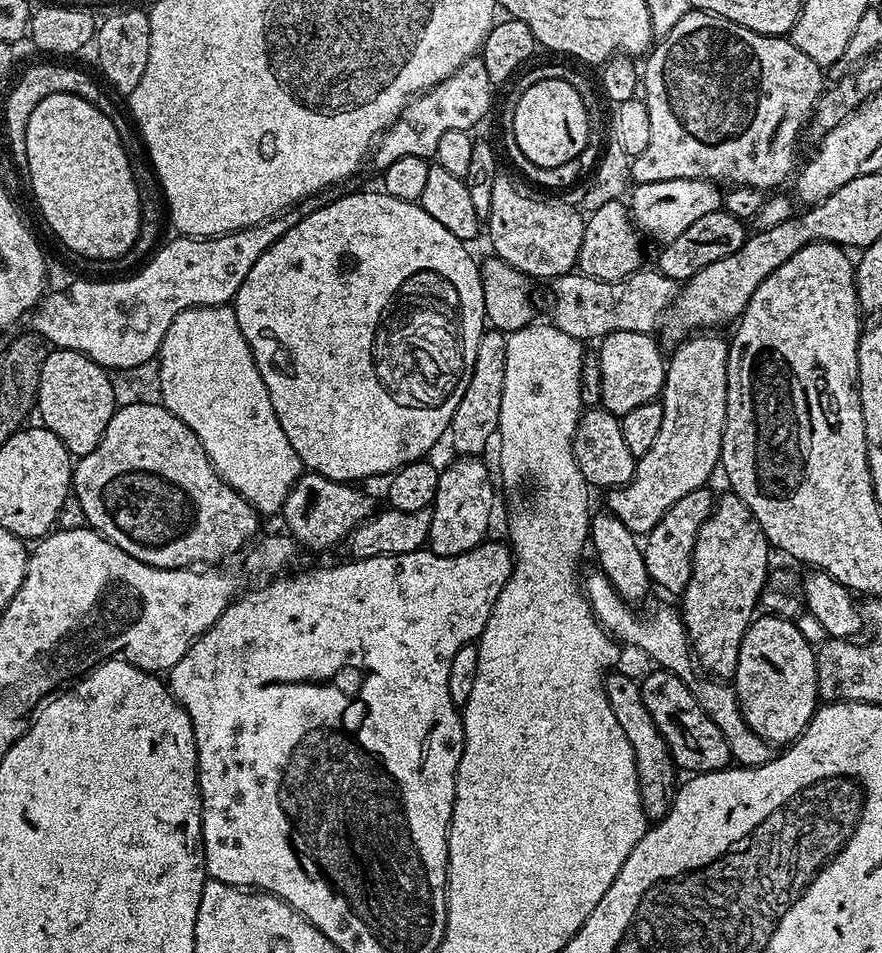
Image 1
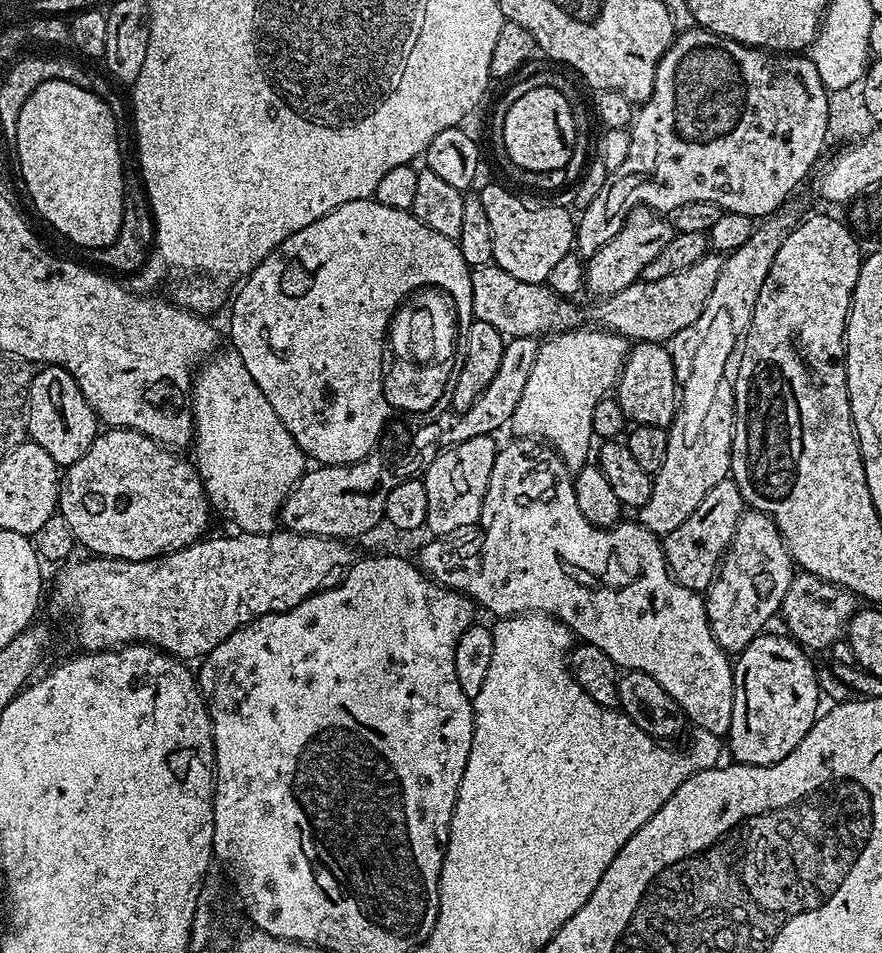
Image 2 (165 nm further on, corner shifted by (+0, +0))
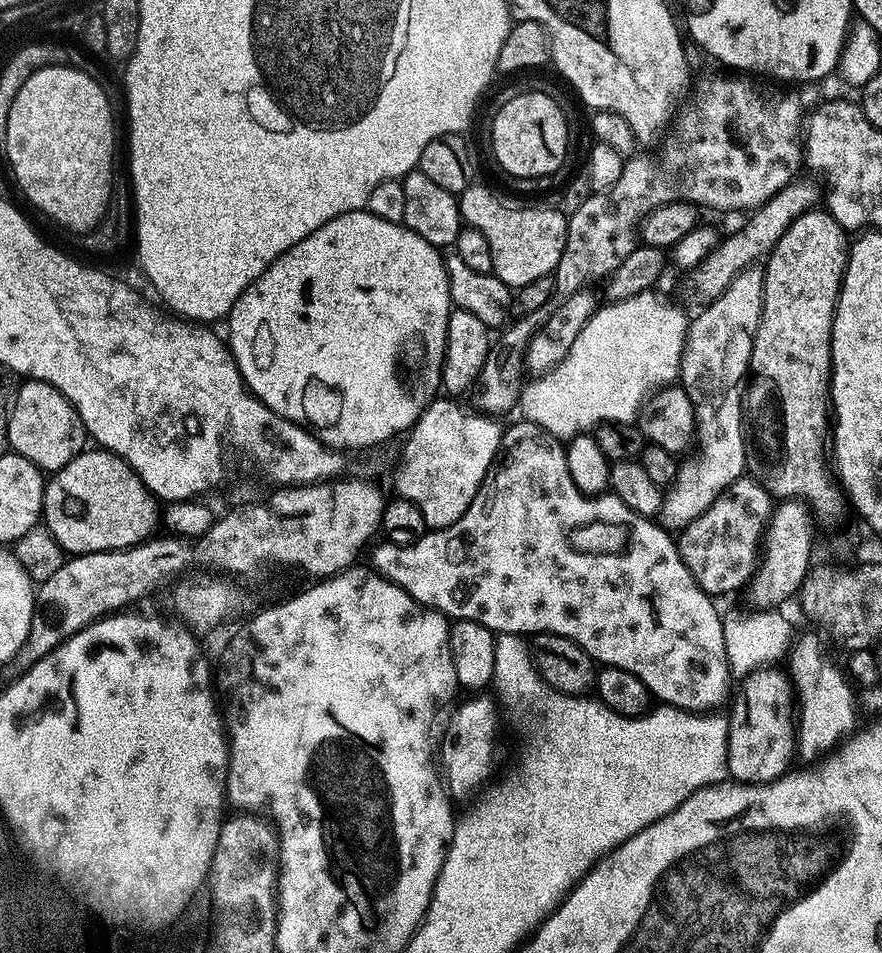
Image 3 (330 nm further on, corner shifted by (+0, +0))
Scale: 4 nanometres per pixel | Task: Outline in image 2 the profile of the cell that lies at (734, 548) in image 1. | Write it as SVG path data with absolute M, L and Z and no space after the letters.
M745 511L743 518L738 522L738 530L730 542L728 551L720 561L716 579L706 589L704 605L718 646L722 646L729 654L739 654L743 648L750 646L750 642L767 629L764 627L767 626L768 619L779 613L782 602L786 598L786 590L790 590L793 575L794 561L771 516L767 512Z

